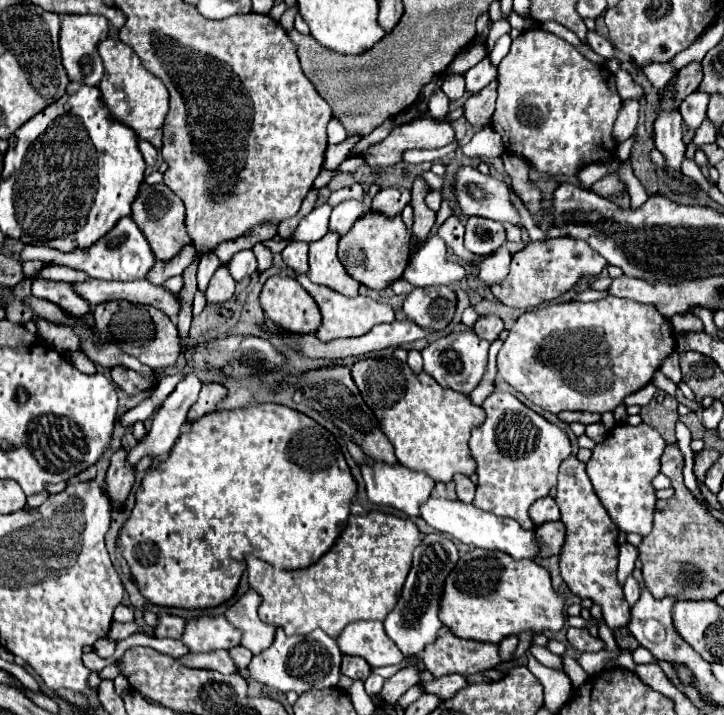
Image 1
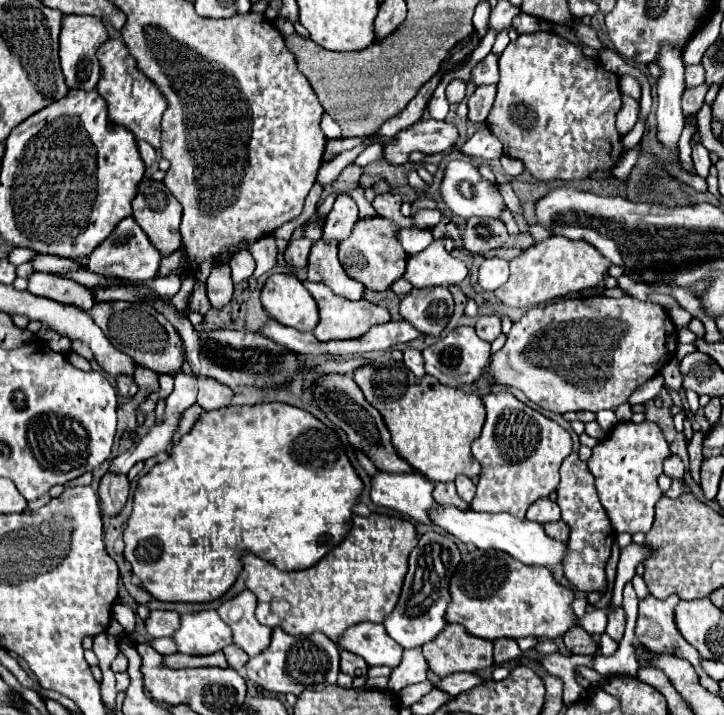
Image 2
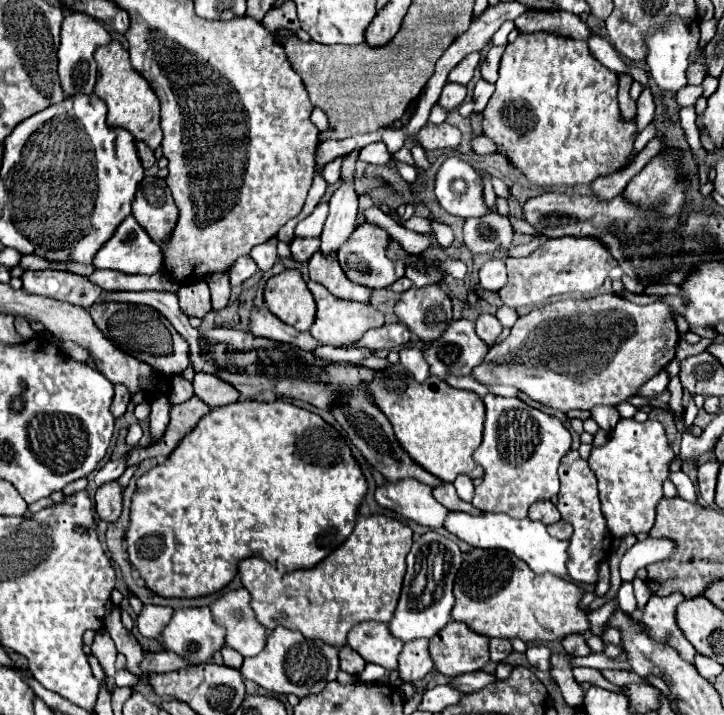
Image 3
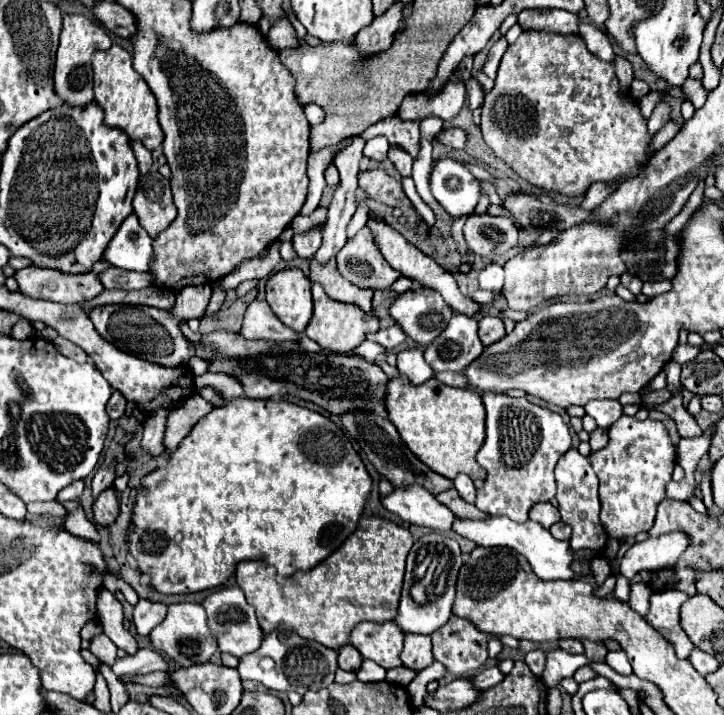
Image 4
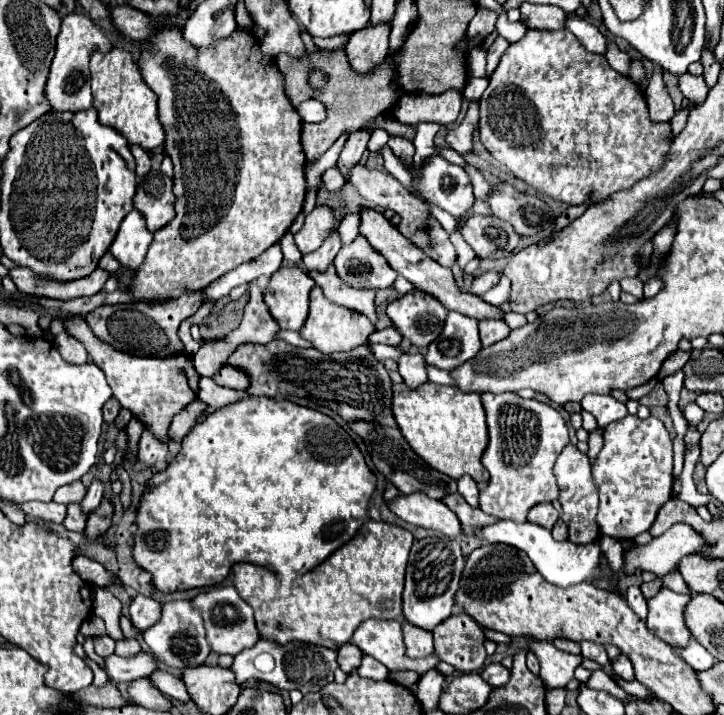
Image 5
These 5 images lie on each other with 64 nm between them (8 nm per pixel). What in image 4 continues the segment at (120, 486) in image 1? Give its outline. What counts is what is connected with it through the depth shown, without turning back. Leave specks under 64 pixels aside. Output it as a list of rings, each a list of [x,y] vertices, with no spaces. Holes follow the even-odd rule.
[[[106,488],[94,500],[94,520],[96,520],[96,524],[110,526],[118,518],[118,514],[120,514],[120,506],[118,506],[116,490],[114,488]]]

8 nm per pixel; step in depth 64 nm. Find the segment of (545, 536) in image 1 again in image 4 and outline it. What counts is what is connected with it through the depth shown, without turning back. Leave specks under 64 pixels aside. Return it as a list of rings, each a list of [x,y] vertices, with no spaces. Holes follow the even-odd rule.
[[[556,522],[554,526],[550,526],[550,534],[556,538],[556,540],[570,540],[572,536],[572,528],[564,522]]]

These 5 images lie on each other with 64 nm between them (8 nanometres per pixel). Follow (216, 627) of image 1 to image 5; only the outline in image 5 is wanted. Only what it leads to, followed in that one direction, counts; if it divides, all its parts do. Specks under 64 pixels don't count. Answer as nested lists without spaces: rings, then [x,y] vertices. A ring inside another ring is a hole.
[[[178,600],[178,602],[168,602],[162,606],[162,618],[148,628],[144,634],[146,644],[150,646],[152,654],[168,666],[174,668],[190,668],[190,666],[200,666],[212,652],[208,640],[206,640],[206,630],[202,624],[202,614],[188,602],[188,600]]]

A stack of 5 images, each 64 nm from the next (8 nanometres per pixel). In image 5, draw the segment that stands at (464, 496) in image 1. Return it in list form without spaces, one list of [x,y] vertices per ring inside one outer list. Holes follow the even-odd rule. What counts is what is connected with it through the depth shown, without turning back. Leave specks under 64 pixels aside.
[[[462,476],[456,480],[458,482],[458,492],[462,494],[462,498],[470,504],[470,506],[478,506],[478,486],[470,476]]]

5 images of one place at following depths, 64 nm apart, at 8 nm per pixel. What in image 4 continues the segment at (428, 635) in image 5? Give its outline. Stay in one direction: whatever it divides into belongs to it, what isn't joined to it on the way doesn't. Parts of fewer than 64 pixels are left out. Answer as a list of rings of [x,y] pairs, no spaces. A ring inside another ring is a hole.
[[[406,636],[400,660],[402,660],[404,668],[414,670],[416,674],[420,670],[428,668],[434,662],[430,638],[428,636]]]

